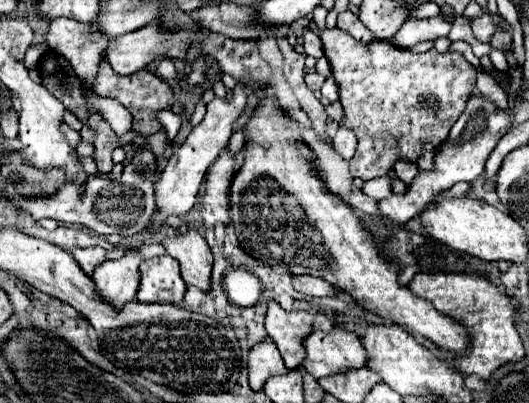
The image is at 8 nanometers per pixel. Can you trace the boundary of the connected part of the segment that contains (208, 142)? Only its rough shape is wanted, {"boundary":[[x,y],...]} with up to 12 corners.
{"boundary":[[247,87],[215,97],[171,151],[147,231],[193,207],[209,165],[227,149]]}

